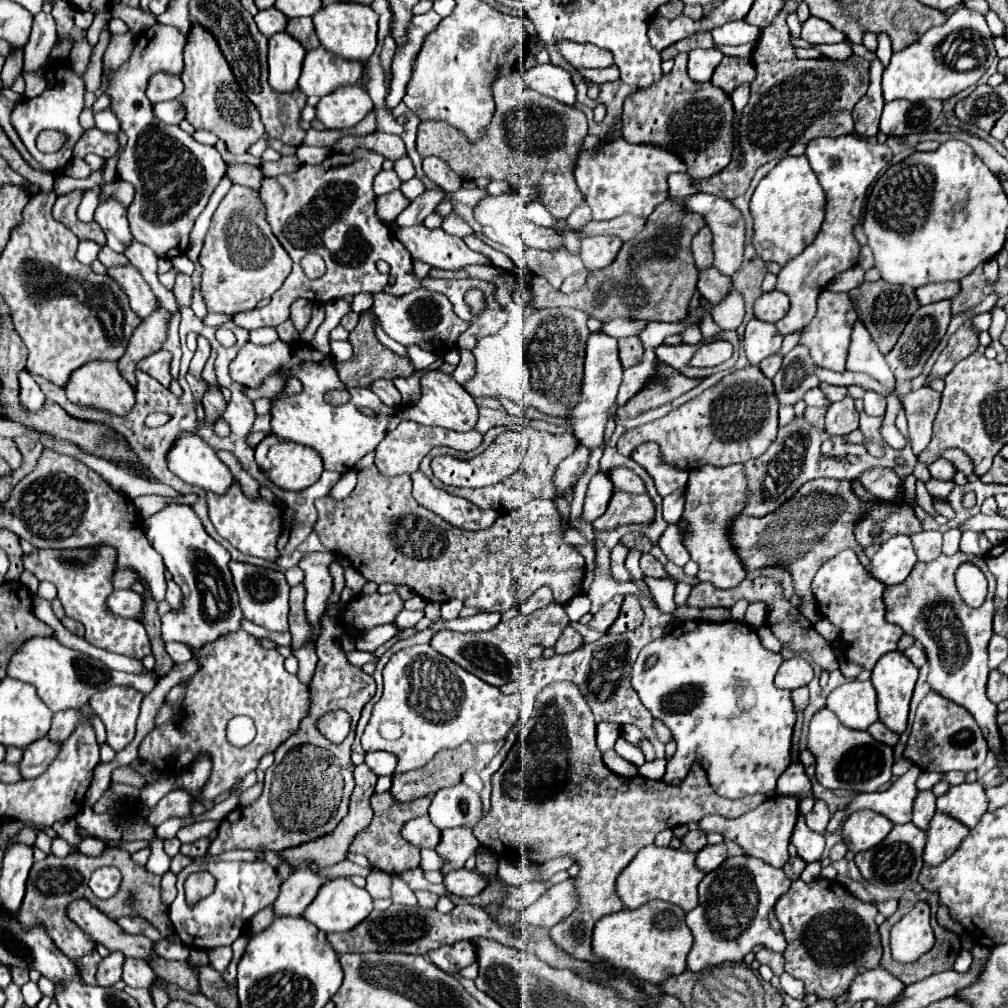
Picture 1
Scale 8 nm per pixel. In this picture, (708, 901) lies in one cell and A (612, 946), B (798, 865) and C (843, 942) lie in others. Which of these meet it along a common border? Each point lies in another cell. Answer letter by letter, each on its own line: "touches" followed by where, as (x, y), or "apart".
A: touches (692, 938)
B: touches (787, 875)
C: touches (783, 894)

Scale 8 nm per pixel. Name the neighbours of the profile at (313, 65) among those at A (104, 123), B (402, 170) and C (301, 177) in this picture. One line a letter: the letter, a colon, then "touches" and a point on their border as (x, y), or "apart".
A: apart
B: apart
C: apart

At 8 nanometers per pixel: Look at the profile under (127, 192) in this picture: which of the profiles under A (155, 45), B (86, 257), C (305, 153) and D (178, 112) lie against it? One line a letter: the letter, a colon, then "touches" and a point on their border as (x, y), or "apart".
A: touches (133, 190)
B: apart
C: apart
D: apart

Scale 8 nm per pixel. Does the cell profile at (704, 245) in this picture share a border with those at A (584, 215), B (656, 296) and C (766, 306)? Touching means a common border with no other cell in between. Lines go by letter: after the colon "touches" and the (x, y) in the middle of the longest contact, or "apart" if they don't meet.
A: apart
B: touches (691, 250)
C: apart

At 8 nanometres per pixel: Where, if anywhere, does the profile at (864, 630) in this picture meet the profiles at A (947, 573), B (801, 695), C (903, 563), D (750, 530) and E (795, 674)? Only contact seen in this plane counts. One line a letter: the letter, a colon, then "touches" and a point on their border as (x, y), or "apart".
A: touches (886, 613)
B: apart
C: touches (877, 578)
D: touches (821, 566)
E: apart

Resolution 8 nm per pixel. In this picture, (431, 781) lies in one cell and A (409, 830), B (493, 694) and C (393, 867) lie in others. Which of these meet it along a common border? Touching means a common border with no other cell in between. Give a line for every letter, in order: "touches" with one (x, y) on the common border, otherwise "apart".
A: apart
B: touches (433, 756)
C: touches (407, 801)

